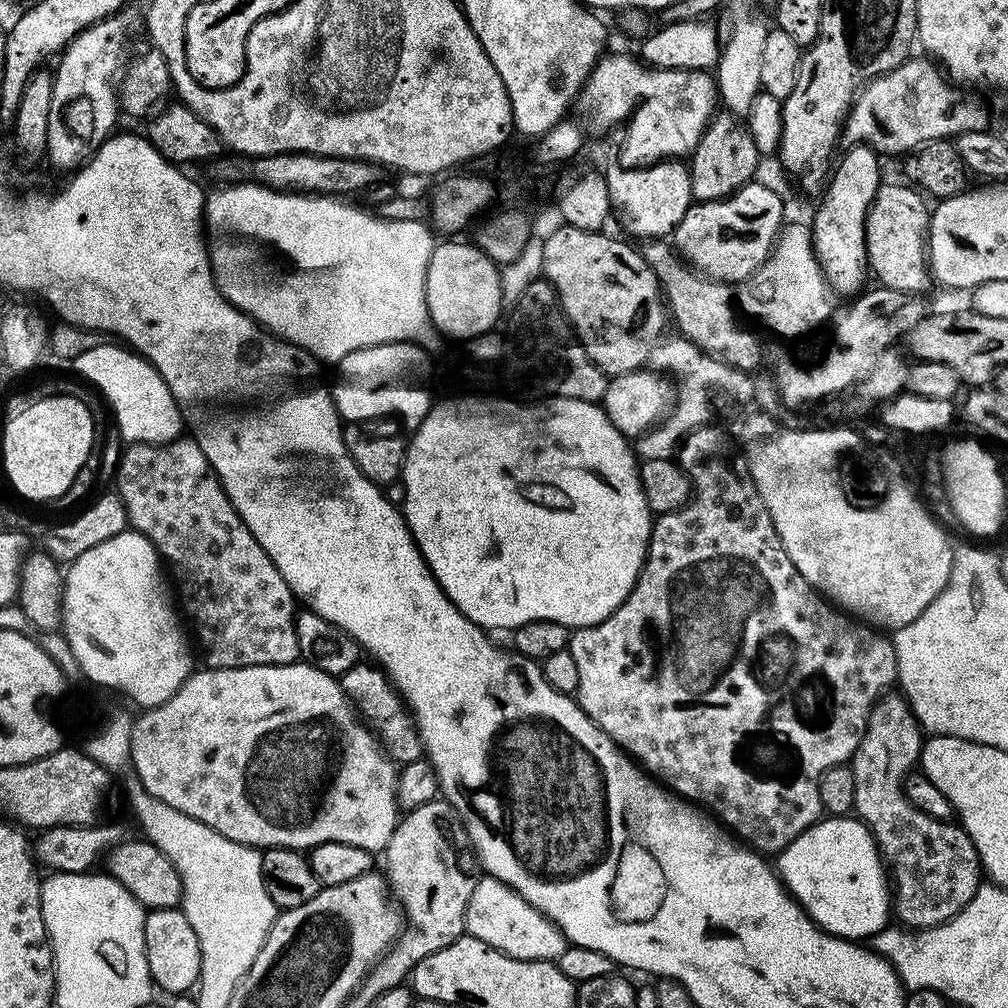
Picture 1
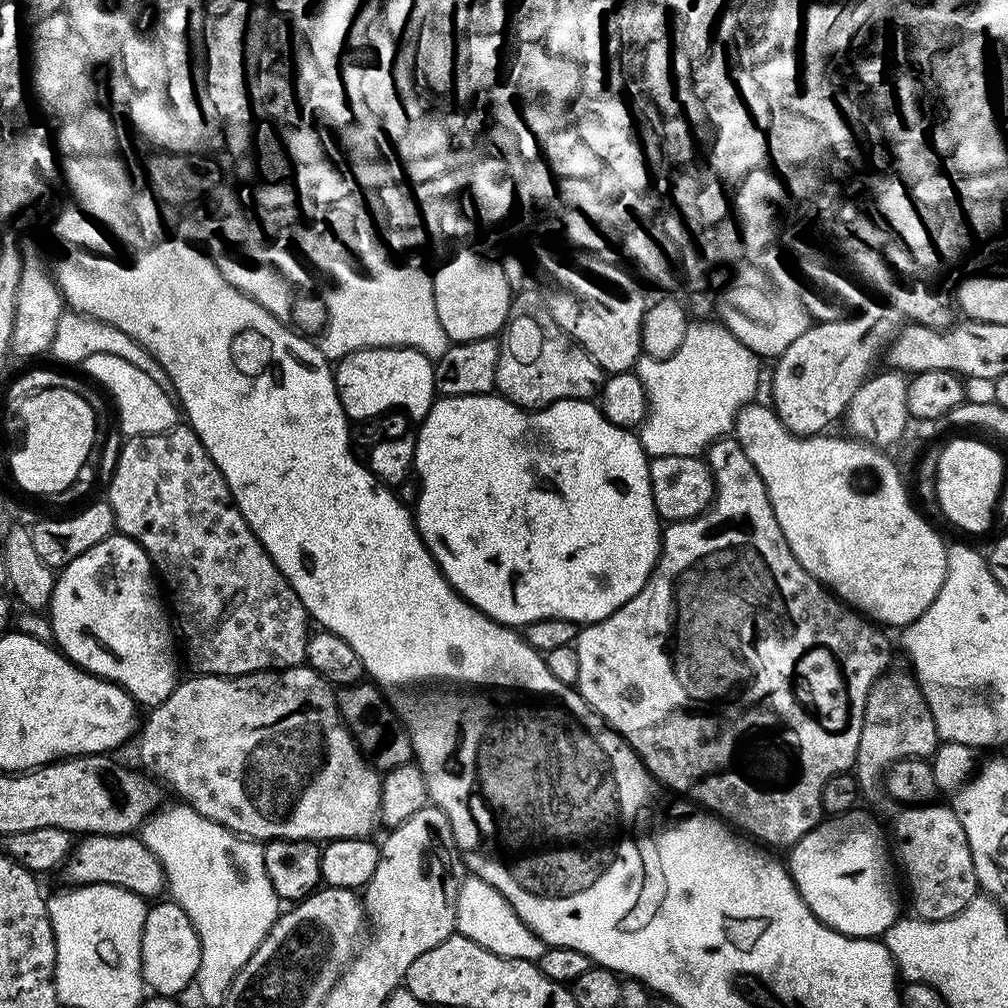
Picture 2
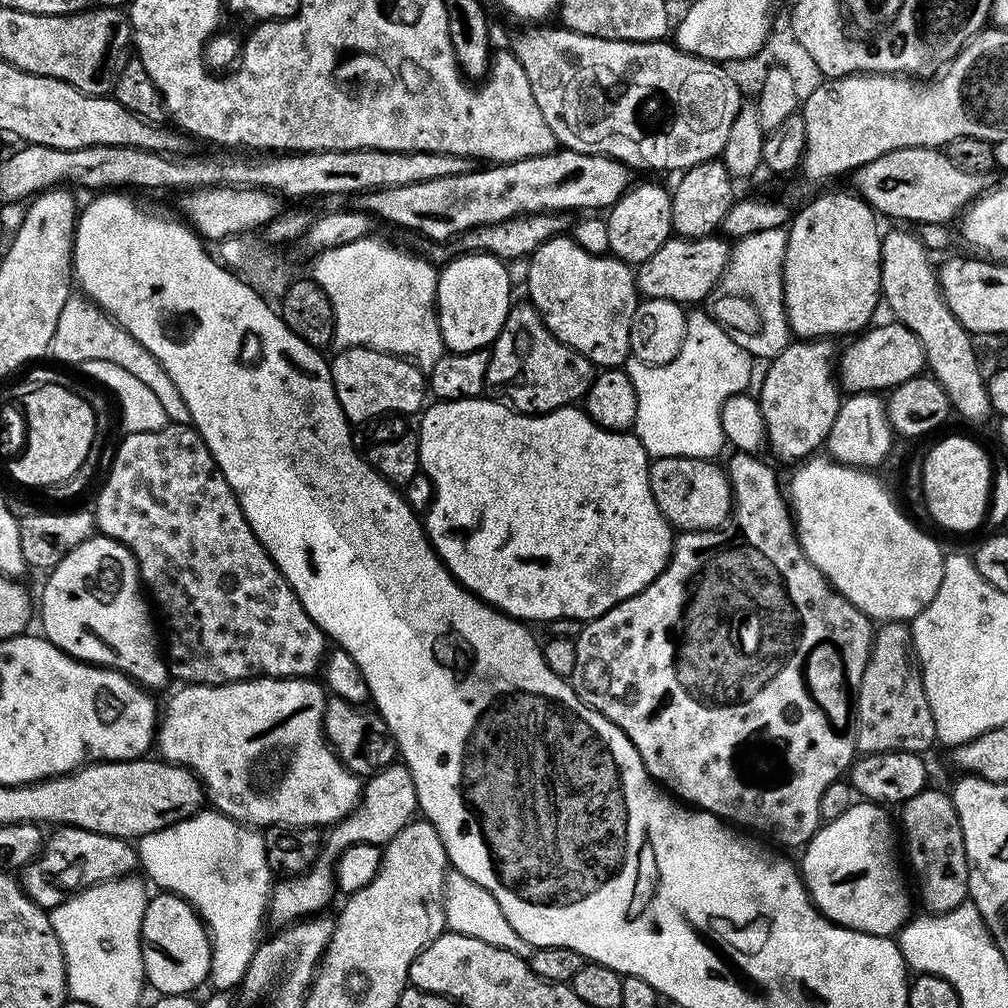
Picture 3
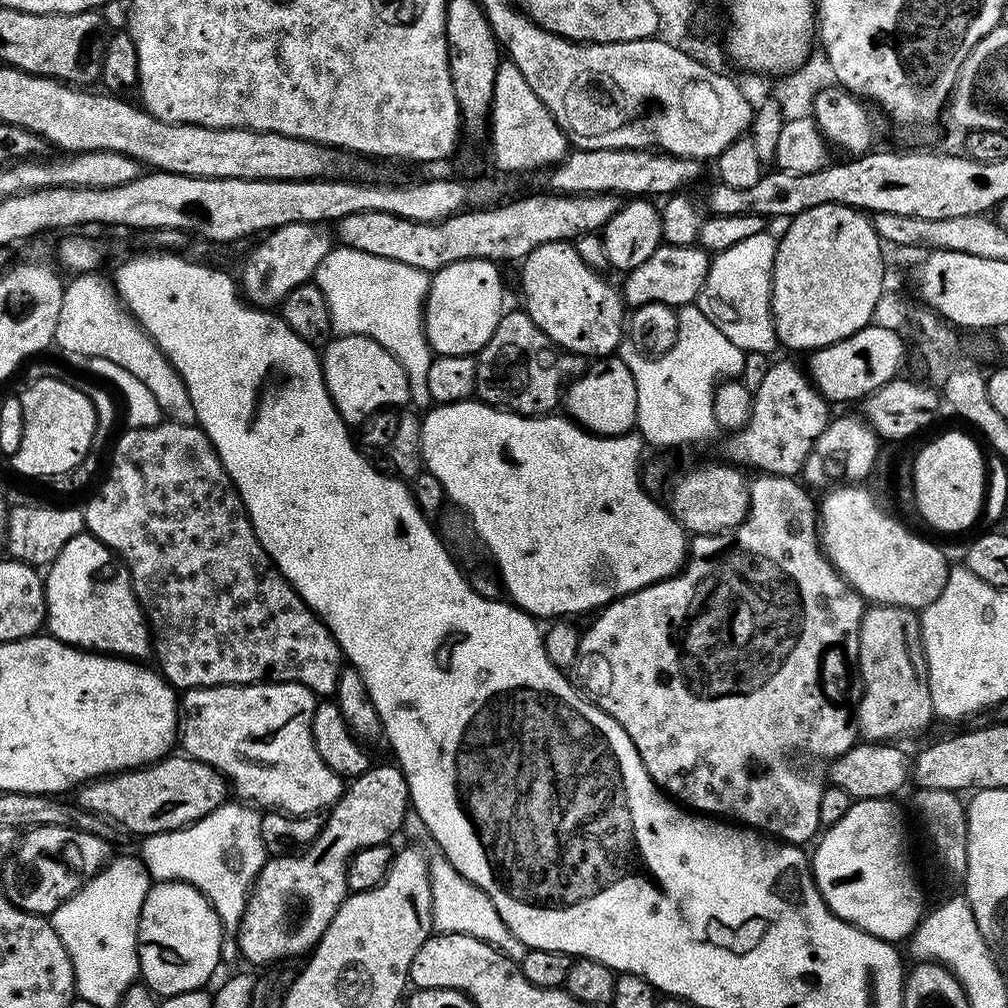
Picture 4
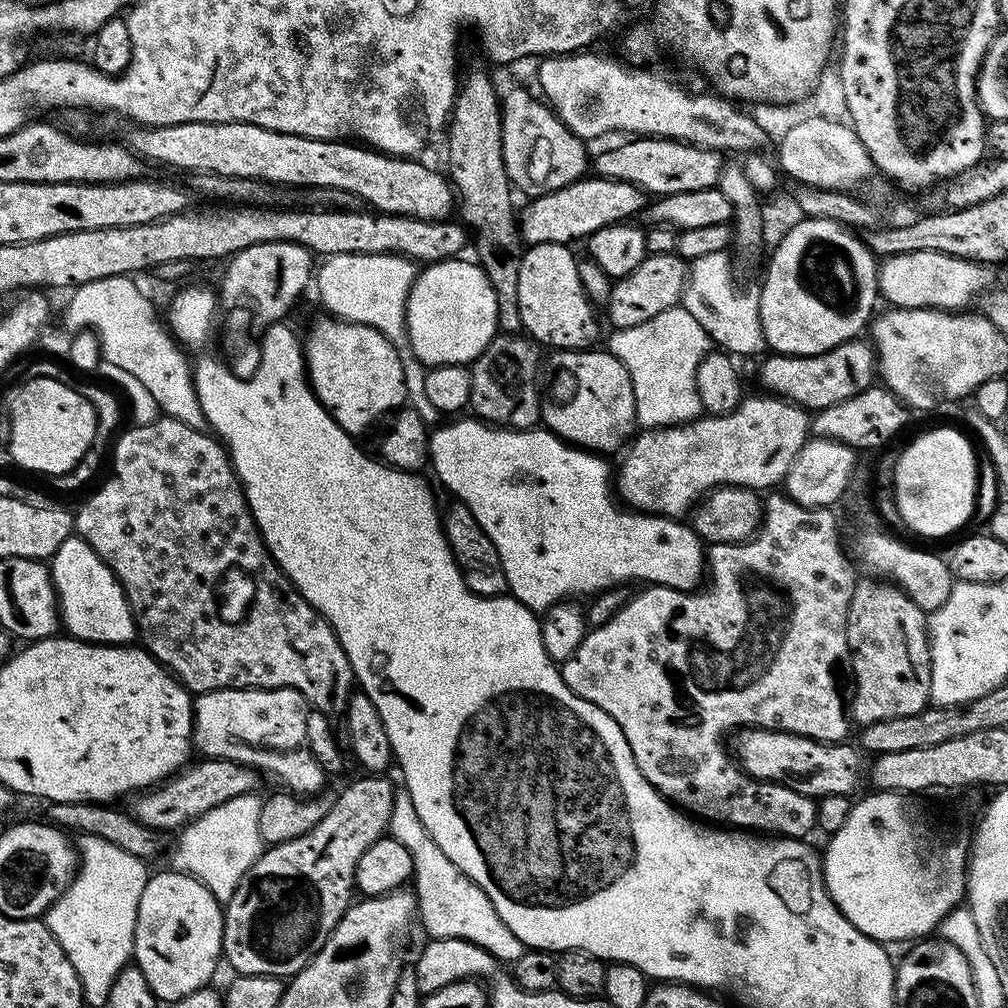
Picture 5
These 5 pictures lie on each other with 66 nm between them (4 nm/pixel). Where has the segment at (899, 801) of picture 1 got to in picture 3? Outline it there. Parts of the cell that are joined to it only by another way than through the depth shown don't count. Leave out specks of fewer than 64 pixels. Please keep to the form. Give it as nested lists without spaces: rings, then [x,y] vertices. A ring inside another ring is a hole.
[[[884,622],[875,629],[872,637],[872,653],[868,659],[866,666],[866,674],[862,676],[862,686],[858,694],[858,702],[856,703],[856,747],[861,753],[871,754],[874,752],[919,752],[927,753],[927,748],[931,744],[935,745],[936,727],[934,726],[934,714],[930,714],[930,702],[926,698],[926,690],[924,689],[924,674],[920,671],[920,662],[916,658],[916,648],[912,645],[912,629],[904,622]],[[925,790],[919,792],[914,798],[904,801],[904,840],[908,843],[908,860],[916,871],[916,880],[920,883],[920,896],[929,913],[939,914],[949,912],[965,903],[968,895],[968,859],[966,858],[966,846],[962,826],[958,818],[958,810],[954,810],[954,802],[947,791],[932,792]]]

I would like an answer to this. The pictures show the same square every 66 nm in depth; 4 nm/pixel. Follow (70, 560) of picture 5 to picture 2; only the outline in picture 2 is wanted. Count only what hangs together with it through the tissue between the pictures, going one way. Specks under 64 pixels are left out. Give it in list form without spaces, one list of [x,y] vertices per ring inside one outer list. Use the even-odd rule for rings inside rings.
[[[113,534],[98,542],[98,546],[90,546],[90,550],[78,554],[74,562],[59,569],[52,586],[52,600],[46,609],[53,628],[52,639],[59,651],[84,671],[93,672],[103,680],[126,689],[137,705],[144,707],[145,704],[148,710],[166,702],[178,683],[178,648],[174,643],[174,628],[165,609],[164,612],[160,609],[152,576],[154,580],[154,569],[146,550],[142,550],[142,546],[128,536]]]

